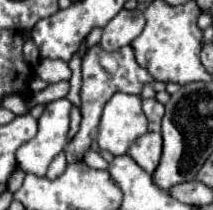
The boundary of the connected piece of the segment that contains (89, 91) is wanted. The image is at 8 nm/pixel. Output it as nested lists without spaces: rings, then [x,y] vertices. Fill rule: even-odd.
[[[95,45],[93,49],[89,49],[83,57],[83,85],[81,85],[81,115],[83,115],[83,121],[81,121],[81,129],[79,133],[73,137],[73,141],[69,141],[65,153],[67,153],[67,163],[73,163],[73,161],[81,161],[83,159],[83,153],[91,147],[93,139],[95,139],[95,133],[99,131],[99,117],[103,115],[103,105],[107,105],[107,101],[117,93],[117,91],[123,91],[123,93],[133,93],[133,95],[139,95],[143,85],[145,83],[151,83],[153,77],[147,73],[147,69],[143,69],[137,61],[135,61],[135,53],[131,49],[131,45],[127,47],[121,47],[119,51],[113,51],[113,53],[107,53],[101,49],[101,45]],[[103,57],[111,57],[117,61],[117,69],[113,71],[107,71],[103,65],[101,65],[101,59]]]

